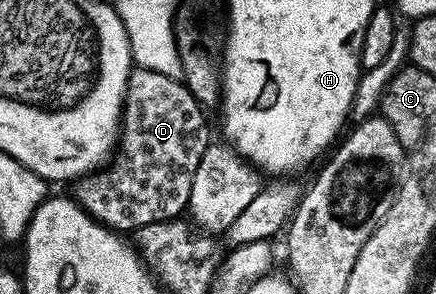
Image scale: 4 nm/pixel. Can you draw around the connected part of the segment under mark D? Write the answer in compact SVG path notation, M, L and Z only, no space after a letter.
M133 67L128 76L124 106L120 114L118 147L107 166L75 181L76 203L99 224L121 234L135 233L137 228L150 226L150 222L177 219L189 207L194 172L210 143L208 120L204 116L207 116L205 109L201 108L183 82L156 70Z

